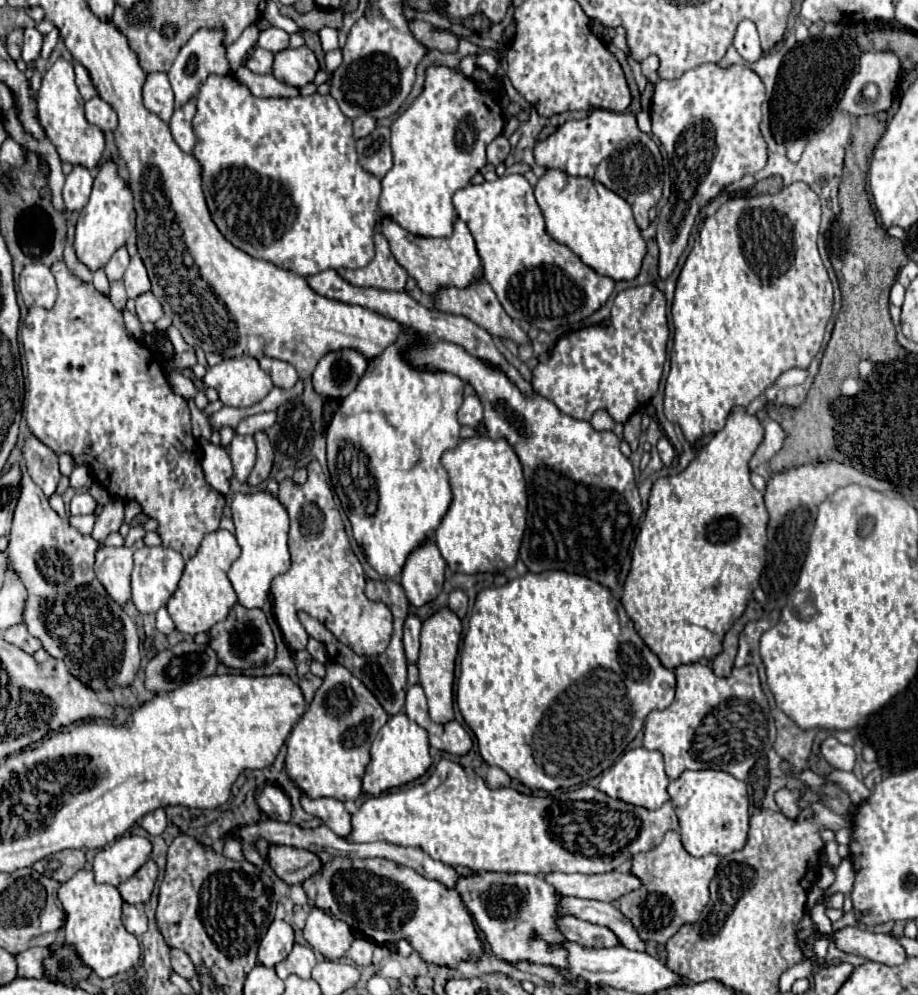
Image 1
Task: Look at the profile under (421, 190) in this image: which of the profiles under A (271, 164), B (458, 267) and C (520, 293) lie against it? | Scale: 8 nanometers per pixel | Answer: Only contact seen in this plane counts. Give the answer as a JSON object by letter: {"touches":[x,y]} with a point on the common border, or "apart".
{"A":{"touches":[378,200]},"B":{"touches":[418,234]},"C":{"touches":[452,199]}}

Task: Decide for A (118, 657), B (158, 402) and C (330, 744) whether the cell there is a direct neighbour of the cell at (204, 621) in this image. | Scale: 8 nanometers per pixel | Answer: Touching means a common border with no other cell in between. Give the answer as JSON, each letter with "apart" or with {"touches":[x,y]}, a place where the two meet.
{"A":"apart","B":{"touches":[200,543]},"C":"apart"}

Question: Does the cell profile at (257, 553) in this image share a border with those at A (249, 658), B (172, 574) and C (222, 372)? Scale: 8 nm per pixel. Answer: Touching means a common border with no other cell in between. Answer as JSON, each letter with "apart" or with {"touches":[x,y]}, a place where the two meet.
{"A":{"touches":[246,607]},"B":"apart","C":"apart"}

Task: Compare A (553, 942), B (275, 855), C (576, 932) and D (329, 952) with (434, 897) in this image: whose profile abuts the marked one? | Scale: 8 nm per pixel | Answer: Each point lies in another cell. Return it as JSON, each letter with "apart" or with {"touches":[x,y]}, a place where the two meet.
{"A":{"touches":[462,900]},"B":{"touches":[313,874]},"C":"apart","D":{"touches":[335,918]}}

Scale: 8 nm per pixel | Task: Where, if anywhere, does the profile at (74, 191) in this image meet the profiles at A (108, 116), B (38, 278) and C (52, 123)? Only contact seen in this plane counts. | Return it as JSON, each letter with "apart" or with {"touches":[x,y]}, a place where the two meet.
{"A":"apart","B":"apart","C":{"touches":[84,168]}}

